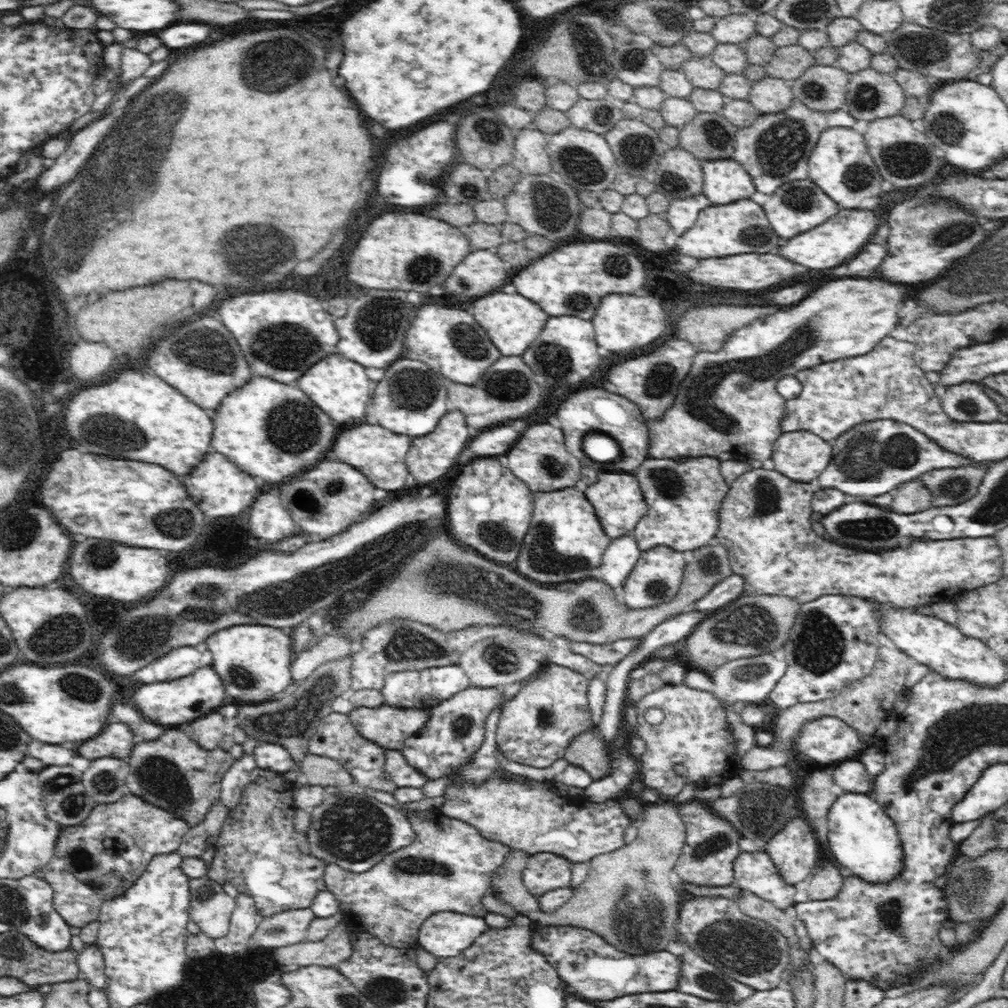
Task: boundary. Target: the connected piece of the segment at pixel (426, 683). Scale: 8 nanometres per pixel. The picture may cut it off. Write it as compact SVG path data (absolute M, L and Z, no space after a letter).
M459 664L430 666L422 670L400 670L385 677L380 693L384 704L403 709L430 709L454 694L470 687L465 670Z

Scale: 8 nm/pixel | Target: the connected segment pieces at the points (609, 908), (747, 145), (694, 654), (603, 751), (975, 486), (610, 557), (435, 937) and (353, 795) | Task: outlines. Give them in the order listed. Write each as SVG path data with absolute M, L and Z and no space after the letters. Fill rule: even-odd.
M662 801L660 804L643 805L643 818L637 820L637 837L624 848L613 850L608 854L594 856L589 861L589 877L575 889L574 896L566 904L556 910L546 912L539 905L539 896L527 890L523 884L523 870L529 861L530 854L523 850L510 849L508 860L500 867L500 872L492 878L493 894L504 903L512 906L516 914L524 915L537 926L575 926L591 930L599 934L606 942L618 950L628 954L650 954L654 950L670 950L668 944L683 938L678 932L678 920L674 914L668 914L678 908L678 918L681 917L681 904L685 897L681 890L682 878L674 872L674 864L678 862L682 847L686 842L686 827L682 823L679 805Z
M794 98L786 110L779 113L760 113L750 126L738 127L734 134L736 145L732 156L752 177L754 188L758 192L774 194L786 182L809 178L810 152L814 151L822 132L834 126L852 129L854 124L856 119L844 108L819 111L808 108Z
M742 594L721 606L710 618L700 622L688 636L684 651L688 668L710 672L730 661L770 653L783 646L795 624L801 605L786 595Z
M593 724L580 736L574 737L566 749L565 759L590 774L594 781L611 775L611 758L599 725Z
M974 462L970 466L931 470L920 476L920 480L930 490L932 507L955 506L978 493L986 472L985 463Z
M633 533L611 540L599 566L600 580L619 591L641 554Z
M440 910L422 922L418 943L438 958L456 957L486 928L484 917Z
M353 789L325 796L310 810L310 826L304 832L310 854L353 873L363 873L390 852L412 844L414 831L404 812L378 801L371 794Z

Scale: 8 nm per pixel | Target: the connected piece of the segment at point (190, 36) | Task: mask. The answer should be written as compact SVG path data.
M188 22L177 23L175 26L158 30L157 32L136 32L140 36L147 34L156 34L162 44L168 49L186 48L186 46L194 46L200 42L208 42L208 40L218 40L220 34L206 24L188 24Z

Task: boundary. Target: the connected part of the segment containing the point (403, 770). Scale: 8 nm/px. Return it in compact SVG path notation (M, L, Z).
M383 748L385 753L385 775L388 780L393 782L397 787L411 786L422 788L428 778L417 773L407 764L401 750Z

